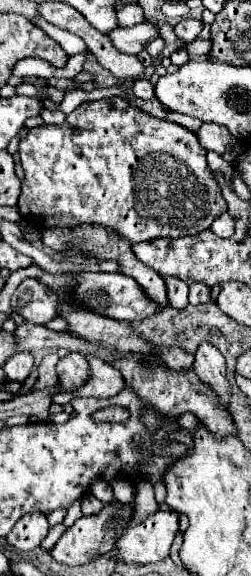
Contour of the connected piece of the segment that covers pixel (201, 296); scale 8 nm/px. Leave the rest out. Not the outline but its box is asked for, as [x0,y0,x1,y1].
[189,281,211,305]

